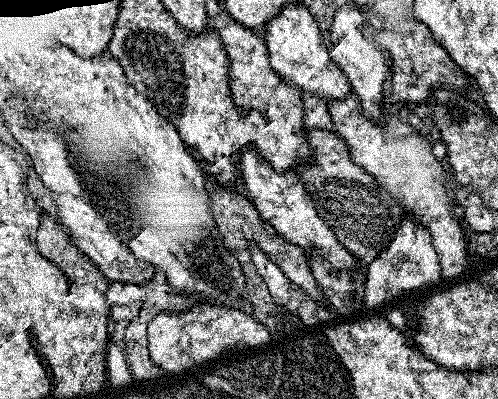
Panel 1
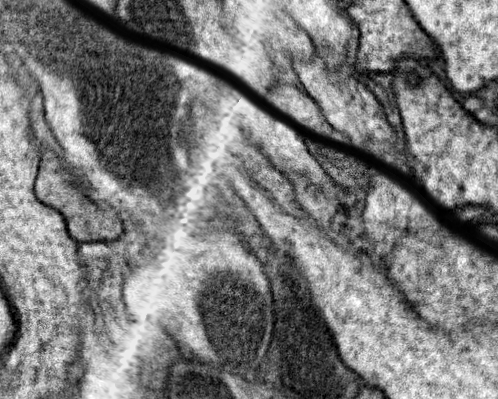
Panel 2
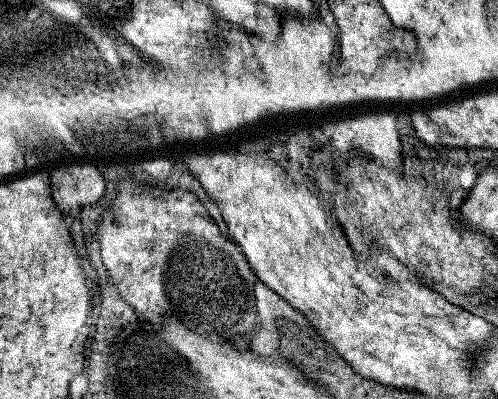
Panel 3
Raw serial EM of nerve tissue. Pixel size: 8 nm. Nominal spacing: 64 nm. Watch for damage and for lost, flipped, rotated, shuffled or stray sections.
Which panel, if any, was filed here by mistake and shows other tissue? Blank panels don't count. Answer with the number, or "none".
none

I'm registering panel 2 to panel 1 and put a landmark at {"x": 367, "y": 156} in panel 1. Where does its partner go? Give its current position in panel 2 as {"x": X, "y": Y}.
{"x": 333, "y": 115}

